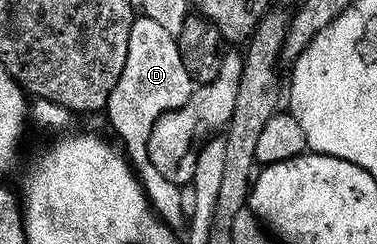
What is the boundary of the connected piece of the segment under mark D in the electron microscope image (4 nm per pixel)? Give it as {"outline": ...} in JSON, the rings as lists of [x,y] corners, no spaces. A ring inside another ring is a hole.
{"outline":[[[145,16],[135,17],[132,36],[128,40],[128,60],[124,64],[124,76],[120,76],[120,84],[116,84],[112,92],[108,115],[110,114],[115,132],[126,145],[125,157],[132,163],[140,179],[141,189],[149,205],[155,215],[171,228],[178,228],[181,222],[183,225],[187,217],[181,199],[184,190],[183,187],[172,184],[172,180],[168,180],[156,169],[156,164],[152,164],[152,156],[148,156],[148,140],[152,128],[162,119],[162,115],[167,110],[184,108],[195,89],[194,78],[188,76],[188,68],[184,68],[177,37],[160,28],[156,20]]]}

